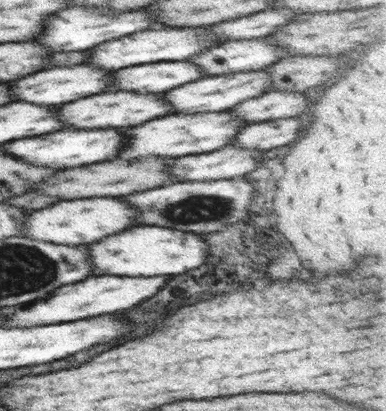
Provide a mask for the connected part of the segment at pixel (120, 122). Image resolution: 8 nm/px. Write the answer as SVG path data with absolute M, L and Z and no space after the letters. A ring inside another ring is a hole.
M118 91L118 93L100 93L100 95L94 95L94 97L84 97L80 101L72 101L68 105L60 105L58 107L58 119L64 121L68 127L74 127L74 129L134 127L138 123L146 123L150 119L164 117L166 111L170 111L170 109L166 109L166 105L162 103L160 93L154 95L154 93L128 93L128 91Z

